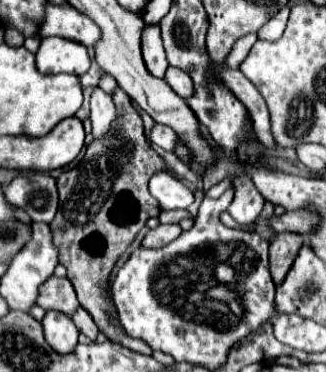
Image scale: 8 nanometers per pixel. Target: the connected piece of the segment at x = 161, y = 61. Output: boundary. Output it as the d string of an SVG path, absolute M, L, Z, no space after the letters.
M158 25L144 29L142 57L144 57L144 65L148 67L148 73L162 79L166 69L168 69L168 61L166 61L166 55L164 55L164 47L160 43L160 27Z

